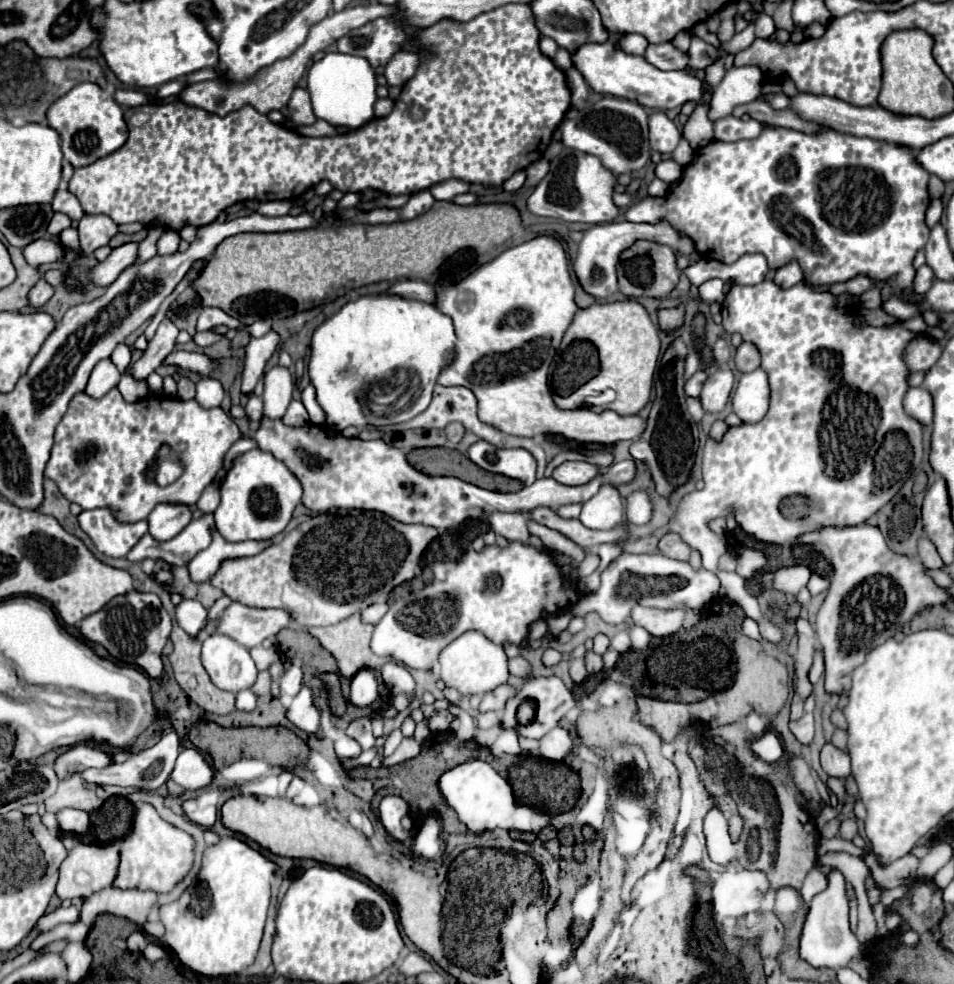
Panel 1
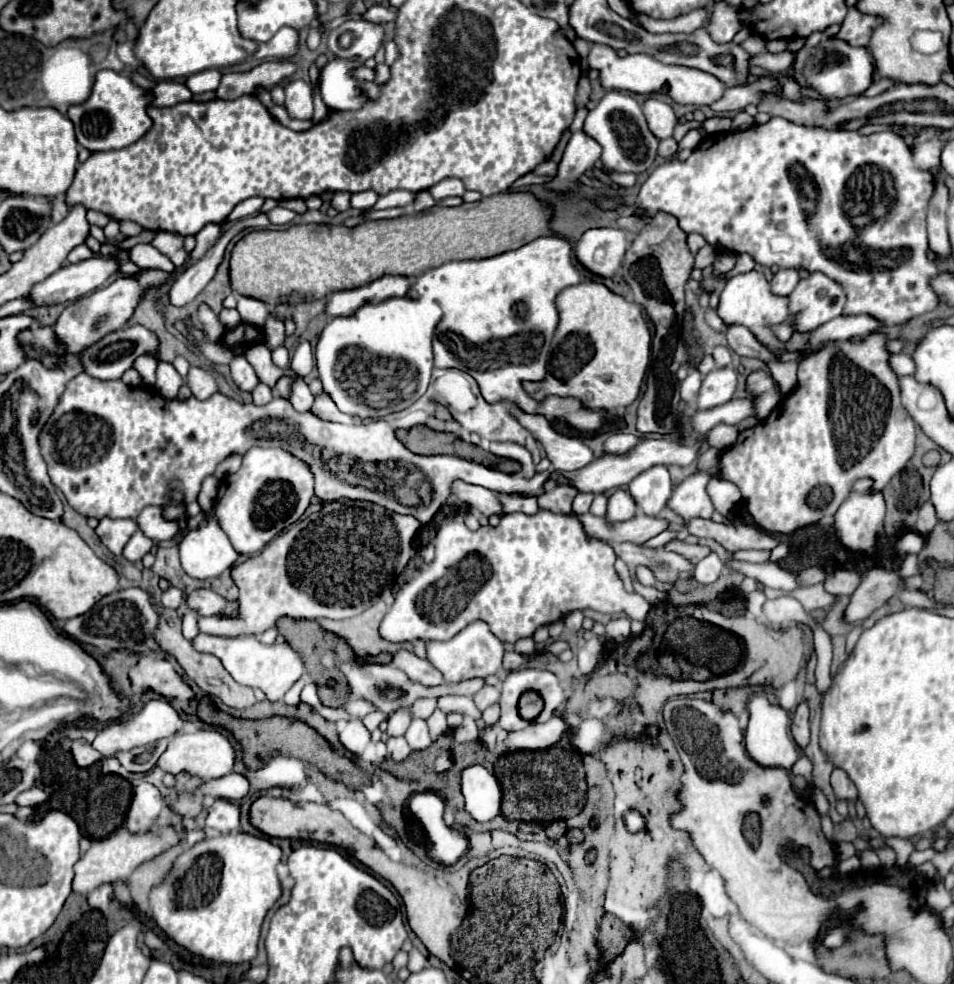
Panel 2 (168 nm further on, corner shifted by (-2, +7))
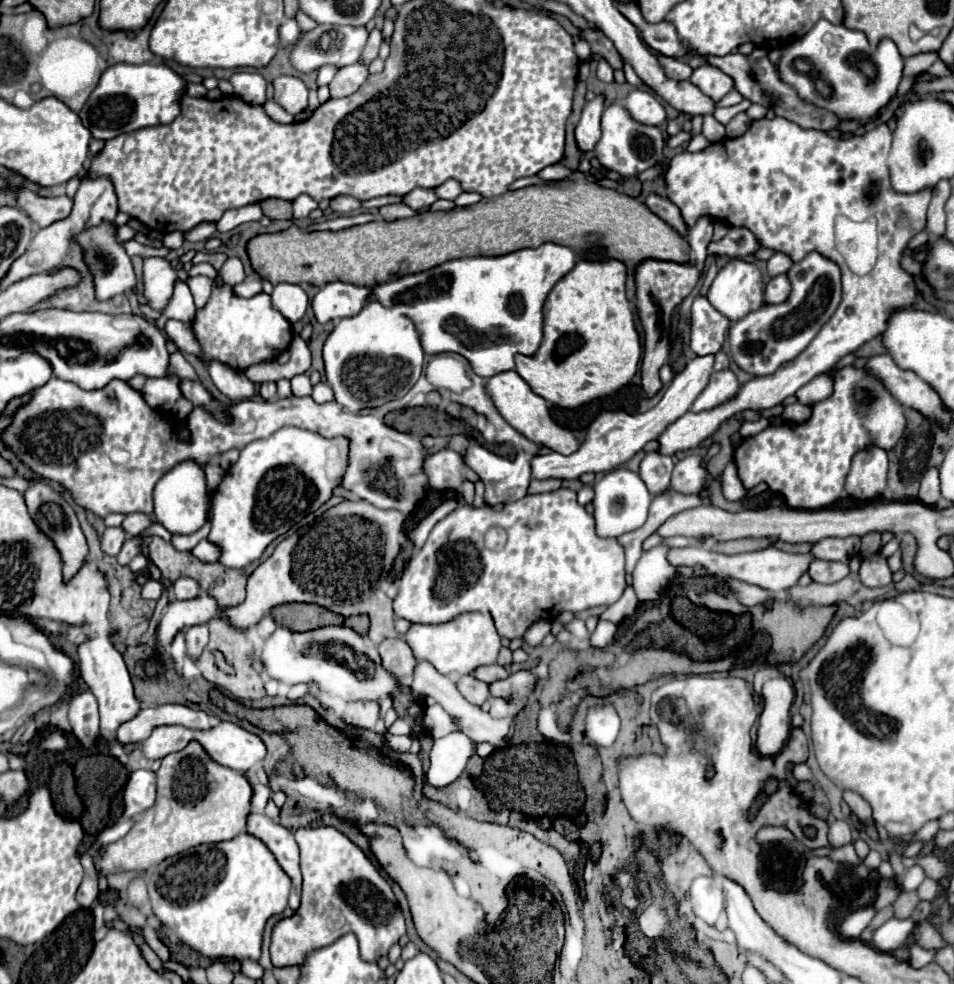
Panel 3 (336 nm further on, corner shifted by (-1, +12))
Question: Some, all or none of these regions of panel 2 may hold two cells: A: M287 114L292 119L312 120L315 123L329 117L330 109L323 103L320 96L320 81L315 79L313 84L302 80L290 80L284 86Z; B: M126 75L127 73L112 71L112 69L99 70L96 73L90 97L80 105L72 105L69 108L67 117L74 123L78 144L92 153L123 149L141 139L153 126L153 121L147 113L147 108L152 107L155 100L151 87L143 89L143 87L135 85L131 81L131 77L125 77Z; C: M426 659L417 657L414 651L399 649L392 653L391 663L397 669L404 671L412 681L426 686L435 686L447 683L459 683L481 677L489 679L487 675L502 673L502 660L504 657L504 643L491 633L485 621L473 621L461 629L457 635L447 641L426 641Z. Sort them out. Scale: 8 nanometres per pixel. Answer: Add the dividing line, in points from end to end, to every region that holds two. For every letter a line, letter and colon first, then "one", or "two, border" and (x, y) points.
A: two, border (313, 84), (313, 113), (311, 119)
B: one
C: two, border (426, 660), (438, 670), (444, 681)

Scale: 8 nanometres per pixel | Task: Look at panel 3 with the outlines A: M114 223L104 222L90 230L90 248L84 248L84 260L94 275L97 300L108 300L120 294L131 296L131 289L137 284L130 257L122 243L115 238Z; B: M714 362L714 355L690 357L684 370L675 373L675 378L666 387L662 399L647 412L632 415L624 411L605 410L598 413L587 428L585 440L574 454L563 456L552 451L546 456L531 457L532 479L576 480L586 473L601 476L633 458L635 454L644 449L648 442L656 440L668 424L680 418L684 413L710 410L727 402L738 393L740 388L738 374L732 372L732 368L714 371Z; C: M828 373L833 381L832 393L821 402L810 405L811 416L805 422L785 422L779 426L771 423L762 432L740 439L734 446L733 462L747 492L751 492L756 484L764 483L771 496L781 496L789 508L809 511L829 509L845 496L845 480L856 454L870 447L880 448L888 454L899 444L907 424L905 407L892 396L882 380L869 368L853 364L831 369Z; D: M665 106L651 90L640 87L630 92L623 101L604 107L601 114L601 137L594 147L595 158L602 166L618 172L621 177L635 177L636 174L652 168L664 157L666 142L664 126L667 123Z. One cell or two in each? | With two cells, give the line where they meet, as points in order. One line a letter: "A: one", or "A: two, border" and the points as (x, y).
A: one
B: two, border (715, 371), (709, 376), (706, 385), (693, 400), (690, 407), (691, 410)
C: one
D: two, border (623, 103), (627, 111), (636, 120), (647, 125), (660, 126), (662, 128)

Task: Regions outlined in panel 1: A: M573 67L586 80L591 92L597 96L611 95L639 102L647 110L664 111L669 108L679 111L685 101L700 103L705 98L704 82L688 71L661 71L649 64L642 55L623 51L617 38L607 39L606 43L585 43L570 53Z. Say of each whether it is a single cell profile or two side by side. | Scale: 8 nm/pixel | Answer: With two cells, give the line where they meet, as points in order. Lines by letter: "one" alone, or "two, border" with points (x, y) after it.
A: one

